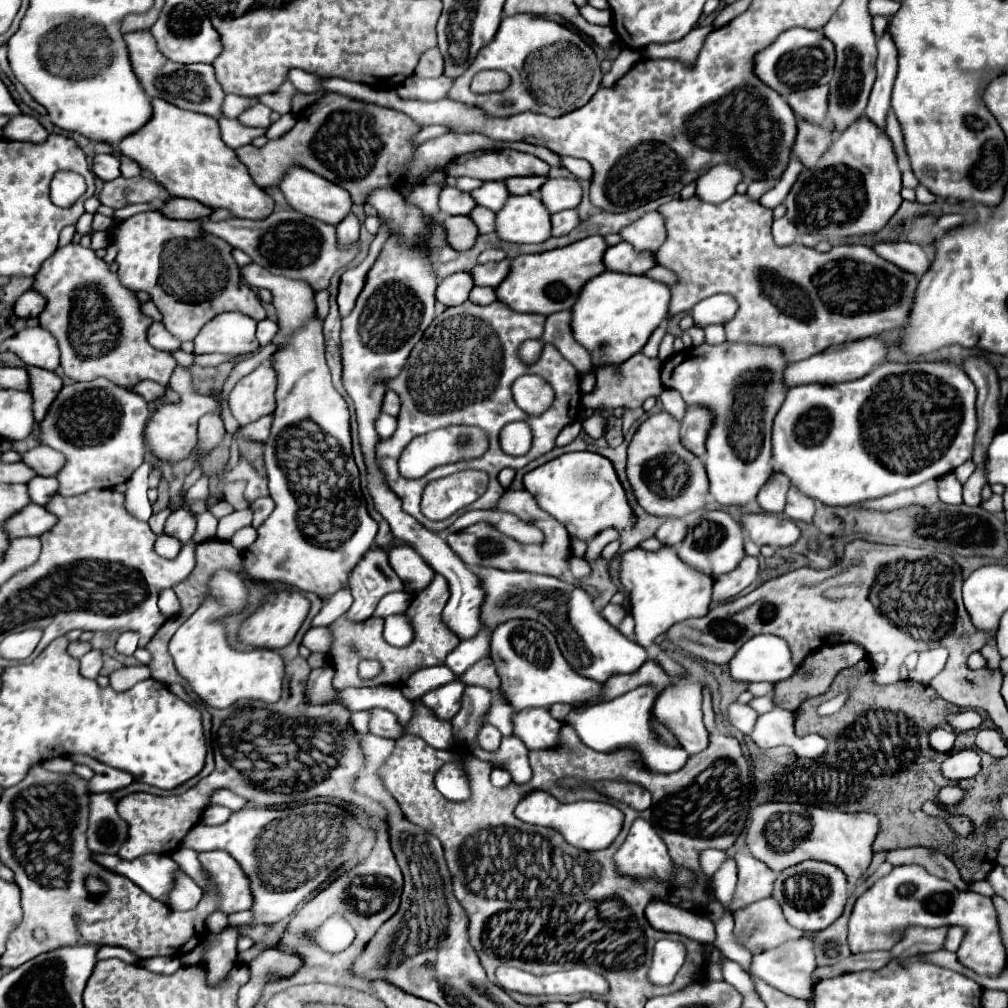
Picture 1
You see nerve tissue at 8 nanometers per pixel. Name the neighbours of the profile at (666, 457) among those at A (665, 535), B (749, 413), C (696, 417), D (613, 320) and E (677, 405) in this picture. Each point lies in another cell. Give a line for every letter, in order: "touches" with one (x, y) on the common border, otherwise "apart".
A: touches (676, 517)
B: touches (707, 476)
C: touches (689, 451)
D: apart
E: touches (668, 413)

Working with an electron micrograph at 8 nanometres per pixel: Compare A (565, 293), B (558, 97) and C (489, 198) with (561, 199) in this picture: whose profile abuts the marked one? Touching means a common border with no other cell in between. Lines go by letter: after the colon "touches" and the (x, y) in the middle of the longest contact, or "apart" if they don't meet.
A: apart
B: apart
C: apart

